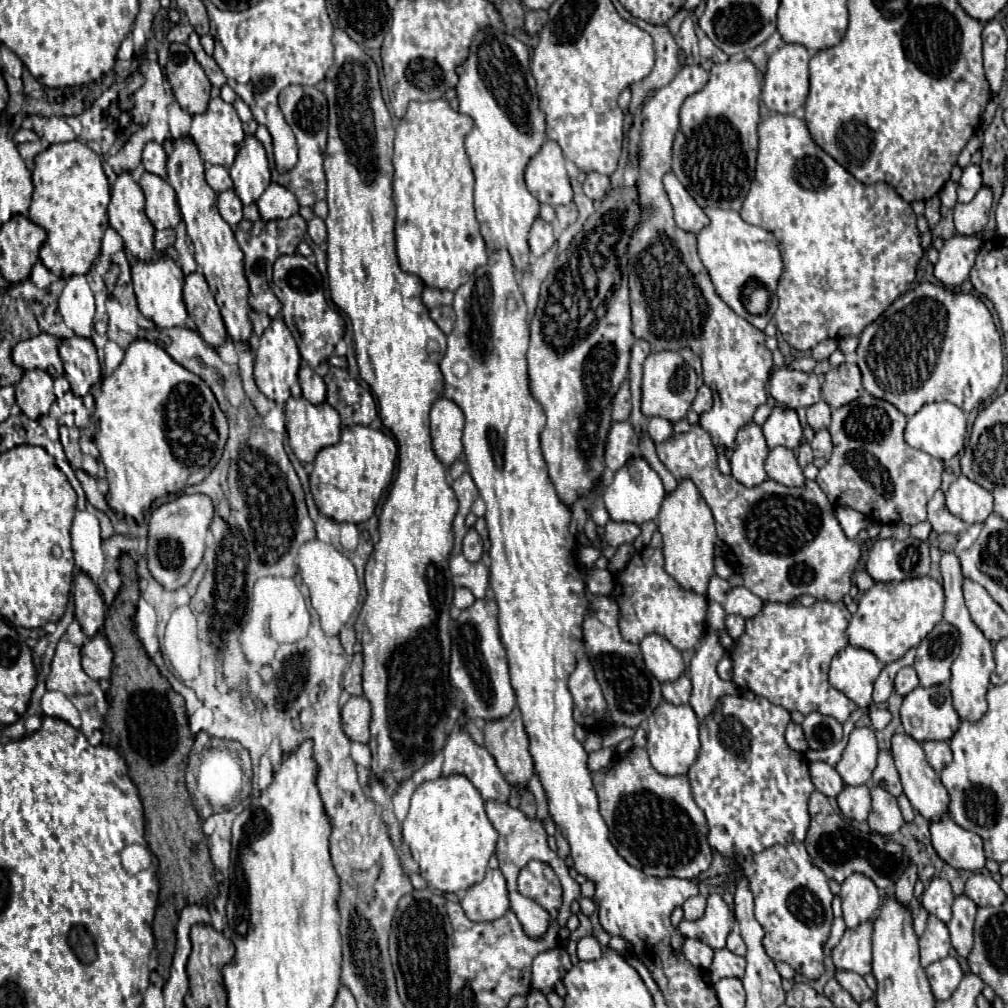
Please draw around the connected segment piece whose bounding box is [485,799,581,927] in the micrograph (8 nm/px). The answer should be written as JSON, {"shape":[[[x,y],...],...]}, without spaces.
{"shape":[[[487,799],[487,801],[485,801],[485,811],[487,811],[487,817],[489,817],[489,821],[493,823],[493,827],[499,831],[497,859],[499,859],[499,869],[503,871],[503,875],[505,875],[505,879],[507,879],[507,887],[509,887],[511,895],[513,895],[513,891],[515,891],[515,887],[517,887],[517,875],[519,875],[519,871],[521,871],[531,859],[539,859],[539,861],[549,863],[549,865],[553,867],[555,875],[559,877],[561,887],[563,887],[563,905],[561,905],[561,909],[559,909],[557,921],[559,921],[561,927],[565,927],[565,925],[567,925],[567,919],[569,919],[569,915],[571,915],[569,907],[571,907],[571,903],[573,903],[575,899],[581,897],[581,887],[579,887],[579,883],[569,875],[569,869],[567,869],[565,861],[563,861],[555,851],[549,849],[549,845],[547,845],[547,831],[545,831],[545,827],[541,827],[543,823],[541,823],[539,819],[529,819],[521,809],[513,809],[509,803],[501,803],[501,801],[495,801],[495,799]]]}

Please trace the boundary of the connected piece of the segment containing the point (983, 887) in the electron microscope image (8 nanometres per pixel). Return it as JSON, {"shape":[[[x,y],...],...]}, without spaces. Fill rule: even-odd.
{"shape":[[[989,871],[973,873],[965,883],[965,895],[975,901],[979,907],[999,907],[1007,901],[1007,895],[1001,891],[999,883],[993,881]]]}

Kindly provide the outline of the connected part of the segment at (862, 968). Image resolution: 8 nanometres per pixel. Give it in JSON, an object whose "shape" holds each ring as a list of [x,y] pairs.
{"shape":[[[871,921],[857,929],[847,929],[831,955],[835,967],[841,971],[871,973]]]}

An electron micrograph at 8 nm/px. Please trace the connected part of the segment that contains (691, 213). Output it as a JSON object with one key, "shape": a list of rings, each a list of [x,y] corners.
{"shape":[[[667,173],[663,177],[665,191],[669,195],[669,201],[675,211],[675,221],[679,227],[691,233],[699,233],[707,225],[707,215],[703,209],[695,203],[695,199],[687,193],[687,189],[679,183],[675,173]]]}

